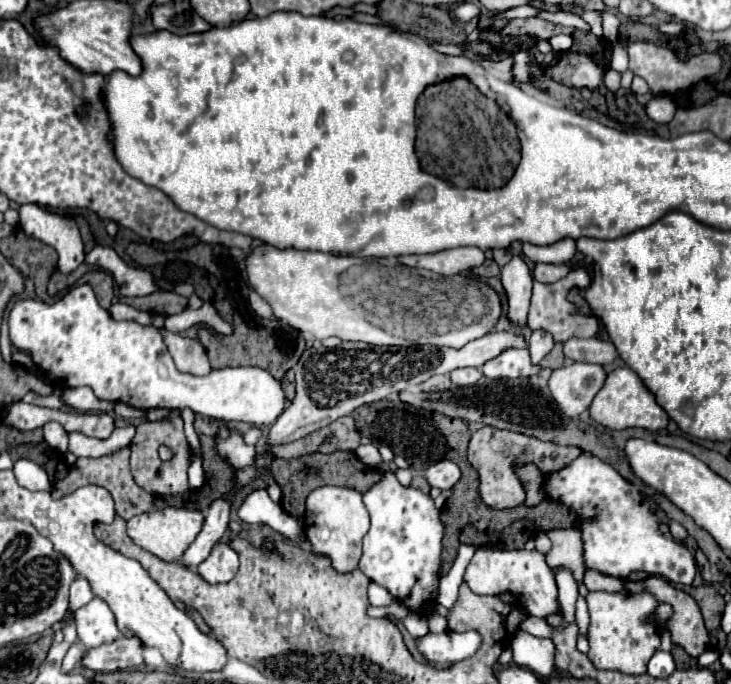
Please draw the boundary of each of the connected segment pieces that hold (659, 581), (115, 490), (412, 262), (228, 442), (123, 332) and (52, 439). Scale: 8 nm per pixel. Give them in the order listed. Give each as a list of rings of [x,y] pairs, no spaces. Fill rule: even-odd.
[[[647,576],[645,580],[625,580],[625,590],[629,594],[637,594],[641,590],[651,592],[657,600],[669,602],[673,606],[673,616],[667,622],[671,630],[673,644],[679,644],[687,652],[705,652],[709,644],[709,634],[703,624],[703,616],[695,604],[695,600],[683,592],[673,588],[667,580],[659,576]]]
[[[123,448],[111,456],[101,456],[101,458],[79,458],[69,474],[59,480],[55,486],[53,486],[53,496],[55,498],[63,498],[67,494],[73,494],[77,488],[81,486],[87,486],[87,484],[97,484],[97,486],[103,486],[111,492],[113,500],[115,500],[115,512],[117,516],[129,520],[131,516],[137,516],[137,514],[143,514],[143,512],[149,512],[151,506],[153,506],[153,496],[143,492],[143,488],[139,488],[129,472],[129,448]]]
[[[461,246],[453,250],[441,250],[435,254],[423,254],[423,256],[399,256],[401,264],[413,266],[413,268],[425,268],[433,270],[437,274],[459,274],[467,272],[471,268],[477,268],[485,262],[485,254],[481,248],[475,246]]]
[[[231,430],[227,438],[215,436],[215,448],[219,456],[233,468],[251,466],[255,462],[255,446],[243,442],[243,434],[237,430]]]
[[[77,284],[59,296],[53,304],[25,298],[15,302],[9,312],[9,338],[17,350],[29,352],[33,362],[39,364],[57,388],[89,386],[97,398],[111,402],[125,402],[133,408],[191,408],[195,414],[219,420],[241,420],[253,426],[271,426],[283,412],[281,384],[261,368],[223,368],[211,370],[209,376],[191,376],[175,368],[173,358],[163,342],[159,328],[141,326],[139,322],[117,322],[107,310],[103,310],[89,284]]]
[[[47,422],[43,426],[43,434],[45,434],[45,440],[49,442],[51,448],[57,448],[61,452],[67,452],[67,440],[69,440],[69,434],[57,424],[57,422]]]

